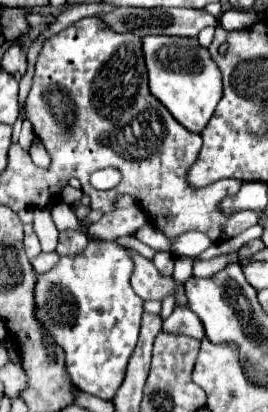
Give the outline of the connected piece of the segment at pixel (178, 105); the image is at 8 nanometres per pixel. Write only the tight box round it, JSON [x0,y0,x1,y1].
[143,36,221,132]

